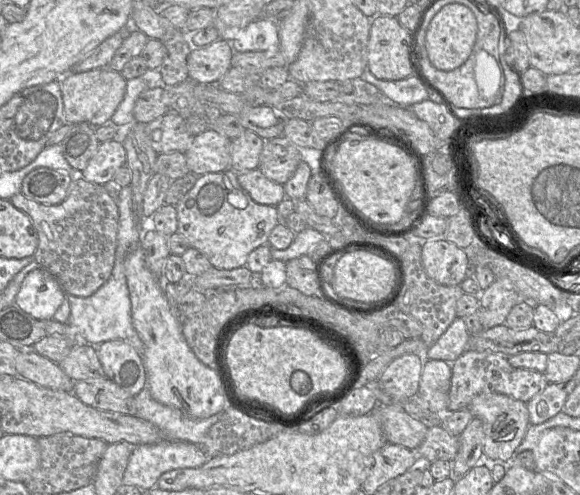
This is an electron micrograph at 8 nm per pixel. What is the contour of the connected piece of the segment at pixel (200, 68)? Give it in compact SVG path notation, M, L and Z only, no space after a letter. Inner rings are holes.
M220 38L207 46L192 48L187 57L189 79L201 84L217 84L231 68L233 52L231 43Z

